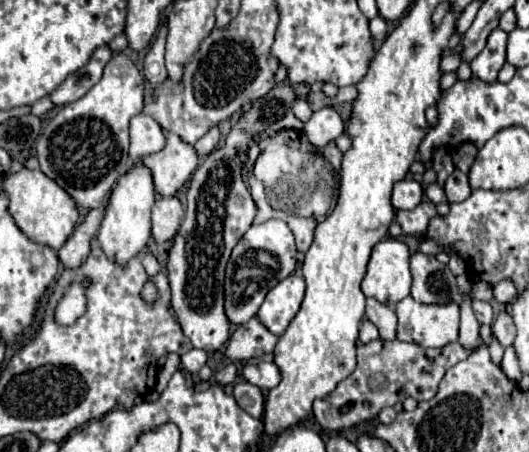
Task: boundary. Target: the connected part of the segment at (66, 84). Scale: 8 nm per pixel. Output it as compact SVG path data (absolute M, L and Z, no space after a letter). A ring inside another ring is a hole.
M108 46L96 48L96 52L88 60L88 64L84 68L80 68L76 74L68 76L62 82L62 86L58 86L52 92L52 96L50 96L52 102L56 106L64 106L68 102L74 102L76 98L82 98L100 80L100 74L102 74L102 70L110 58L112 58L112 50Z

